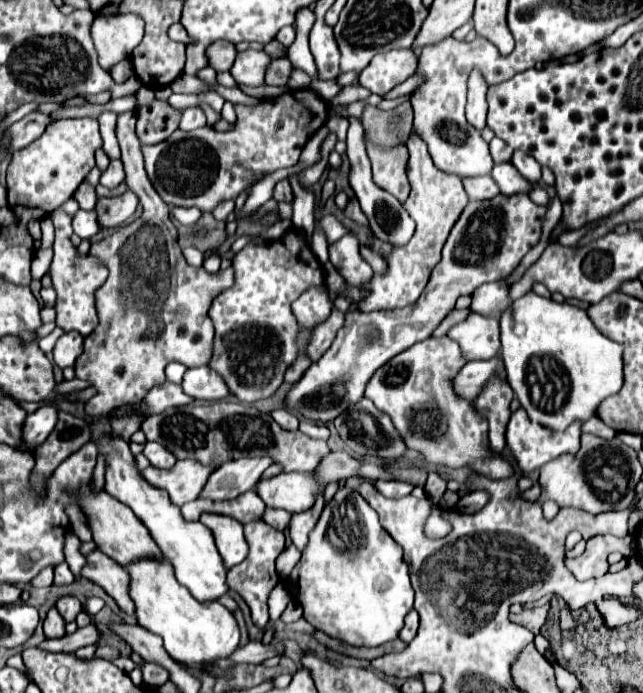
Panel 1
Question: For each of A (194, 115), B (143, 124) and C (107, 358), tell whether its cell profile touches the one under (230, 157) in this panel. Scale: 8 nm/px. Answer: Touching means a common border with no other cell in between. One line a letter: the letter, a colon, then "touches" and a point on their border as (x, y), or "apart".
A: touches (192, 130)
B: touches (160, 142)
C: touches (150, 179)

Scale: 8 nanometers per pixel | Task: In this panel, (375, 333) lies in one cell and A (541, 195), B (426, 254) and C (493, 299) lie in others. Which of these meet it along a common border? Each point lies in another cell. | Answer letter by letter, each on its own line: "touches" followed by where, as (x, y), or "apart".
A: touches (536, 202)
B: touches (429, 274)
C: touches (487, 282)

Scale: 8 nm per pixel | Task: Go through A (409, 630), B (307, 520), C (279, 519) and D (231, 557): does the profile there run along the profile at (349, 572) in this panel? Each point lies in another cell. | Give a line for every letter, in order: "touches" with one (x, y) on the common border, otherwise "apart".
A: touches (403, 621)
B: touches (314, 526)
C: apart
D: apart

